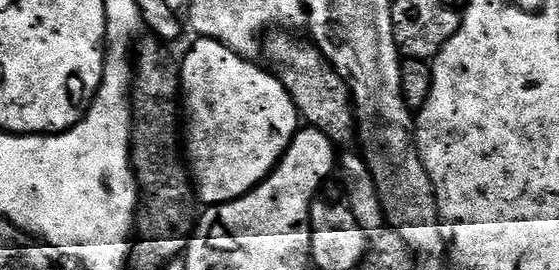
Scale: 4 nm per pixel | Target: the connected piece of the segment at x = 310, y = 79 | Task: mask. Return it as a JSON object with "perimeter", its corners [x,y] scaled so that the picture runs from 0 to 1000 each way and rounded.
{"perimeter":[[[497,119],[490,133],[474,174],[472,215],[485,230],[485,248],[497,244],[490,248],[496,281],[522,356],[535,441],[553,478],[580,489],[580,504],[587,504],[587,519],[594,519],[599,544],[612,548],[626,522],[631,530],[637,511],[633,378],[626,363],[626,333],[619,322],[617,296],[599,267],[590,226],[556,152],[538,156],[535,130],[526,119]]]}

